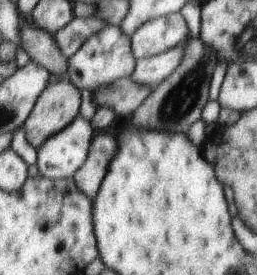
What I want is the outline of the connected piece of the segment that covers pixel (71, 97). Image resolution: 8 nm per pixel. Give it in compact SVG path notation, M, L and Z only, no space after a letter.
M69 79L50 84L25 123L28 139L40 149L48 139L74 123L82 111L82 91Z

